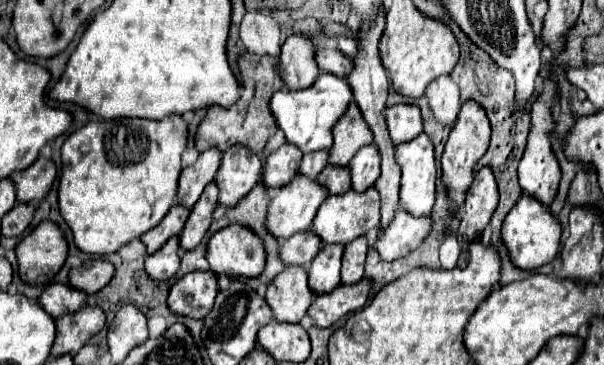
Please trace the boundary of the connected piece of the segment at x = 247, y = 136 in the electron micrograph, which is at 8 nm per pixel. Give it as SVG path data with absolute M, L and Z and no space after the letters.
M242 54L240 56L240 72L242 72L242 92L236 104L222 108L222 106L210 106L206 112L206 118L200 122L196 132L196 148L198 152L204 152L212 146L218 146L222 152L232 144L244 144L252 148L252 152L260 154L268 138L278 130L278 124L270 110L270 98L274 92L278 92L284 86L282 76L278 70L278 58L272 56L256 56L256 54Z

